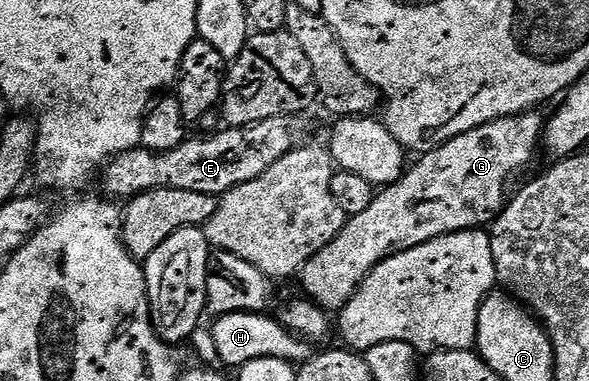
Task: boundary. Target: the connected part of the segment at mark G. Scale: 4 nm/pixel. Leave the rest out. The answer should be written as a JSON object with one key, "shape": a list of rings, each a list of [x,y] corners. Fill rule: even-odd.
{"shape":[[[540,112],[512,114],[508,118],[482,124],[470,132],[462,132],[462,136],[454,136],[449,142],[443,142],[438,148],[417,157],[420,159],[416,166],[409,165],[393,186],[383,187],[366,212],[351,215],[344,223],[342,232],[338,232],[338,236],[334,236],[322,252],[306,263],[298,275],[298,281],[304,285],[303,293],[329,312],[343,311],[345,304],[364,283],[364,277],[389,254],[401,254],[403,250],[426,244],[443,234],[476,232],[495,222],[510,194],[508,181],[531,164],[536,150],[538,154],[545,125],[545,115],[540,115]]]}

